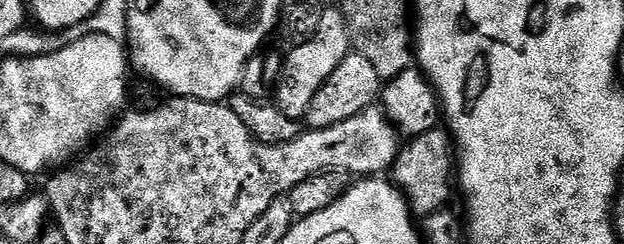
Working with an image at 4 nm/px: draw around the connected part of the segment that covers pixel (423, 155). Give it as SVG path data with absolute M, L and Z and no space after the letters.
M437 126L429 129L429 133L421 133L421 137L407 139L400 146L393 168L393 182L403 192L416 216L422 217L448 206L452 202L451 183L453 187L456 179L457 148L450 130Z

